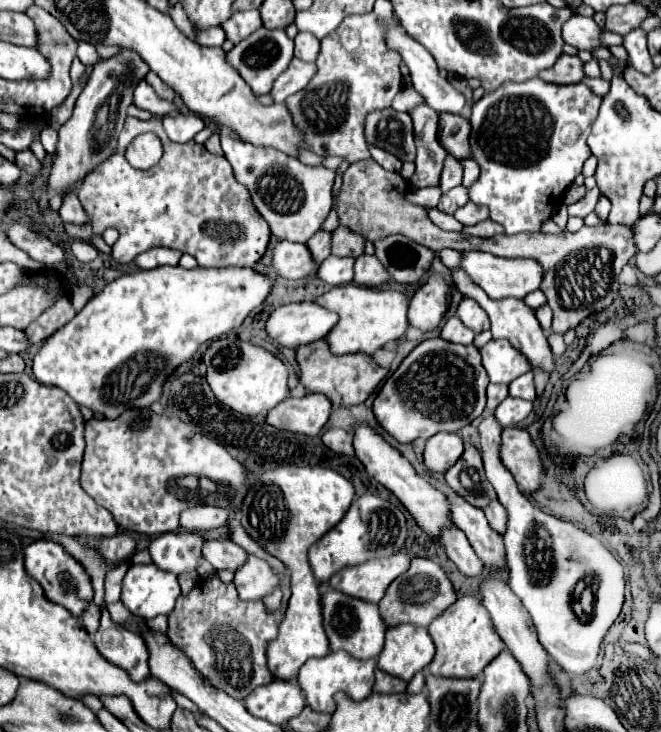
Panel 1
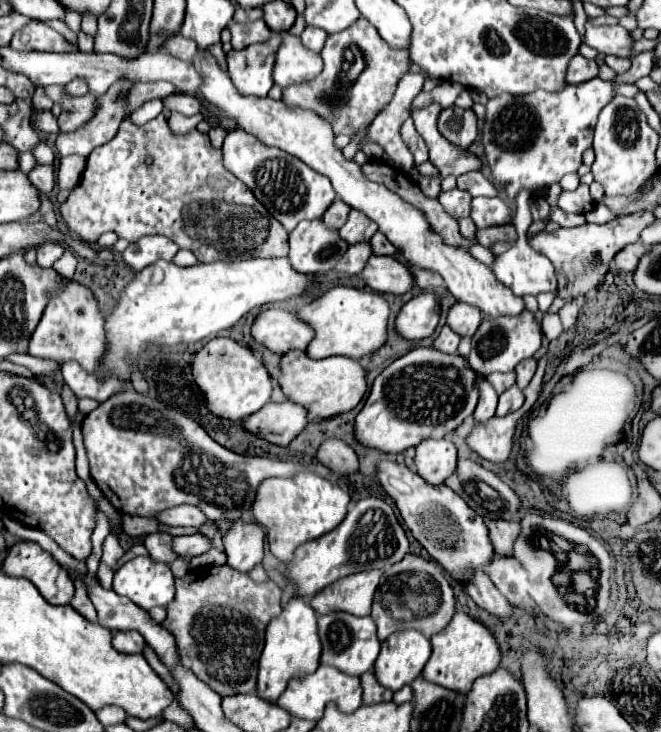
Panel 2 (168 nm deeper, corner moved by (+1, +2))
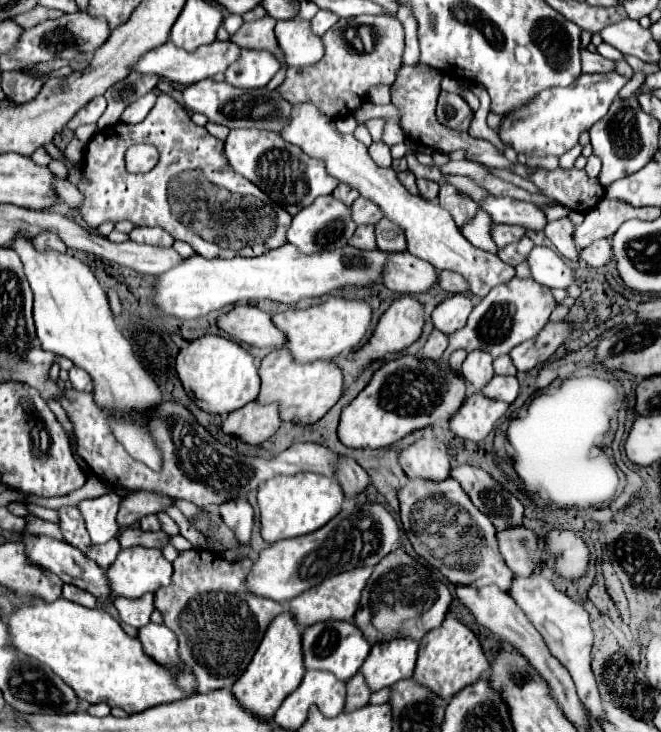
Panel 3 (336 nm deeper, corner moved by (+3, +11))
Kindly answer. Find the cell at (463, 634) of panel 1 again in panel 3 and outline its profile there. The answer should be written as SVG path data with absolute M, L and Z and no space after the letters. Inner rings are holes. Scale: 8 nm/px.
M447 616L439 628L431 630L429 634L425 634L425 638L421 638L419 658L417 658L417 668L415 668L413 680L425 684L429 690L433 690L441 698L449 700L461 688L465 688L467 684L473 684L477 678L481 678L489 668L491 668L491 664L483 652L479 638L475 636L475 632L471 628L467 628L463 622L459 622L457 618Z

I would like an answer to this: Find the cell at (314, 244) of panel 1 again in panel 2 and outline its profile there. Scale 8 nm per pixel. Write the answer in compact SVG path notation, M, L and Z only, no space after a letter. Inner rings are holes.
M335 199L335 201L329 205L329 209L325 211L323 221L325 221L325 225L329 225L331 229L339 229L339 227L347 221L349 211L351 211L351 207L349 207L347 203L343 203L341 199Z

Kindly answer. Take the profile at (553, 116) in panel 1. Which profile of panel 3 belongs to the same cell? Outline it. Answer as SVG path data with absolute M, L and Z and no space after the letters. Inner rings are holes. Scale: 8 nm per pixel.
M607 72L607 74L581 74L571 86L565 88L549 88L539 92L529 104L523 104L521 108L515 108L515 112L507 114L499 126L499 138L503 144L511 146L517 154L525 154L527 158L545 158L545 156L561 156L567 150L571 150L579 142L579 134L589 130L597 120L601 120L619 90L627 84L627 78L617 74L617 72Z

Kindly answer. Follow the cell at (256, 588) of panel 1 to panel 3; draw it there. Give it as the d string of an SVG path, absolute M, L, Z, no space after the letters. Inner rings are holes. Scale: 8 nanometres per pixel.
M231 500L221 504L221 518L235 532L239 544L251 544L255 512L247 500Z

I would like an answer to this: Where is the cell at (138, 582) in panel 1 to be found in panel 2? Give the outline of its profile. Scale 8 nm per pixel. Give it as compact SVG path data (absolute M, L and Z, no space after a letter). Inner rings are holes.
M135 557L115 571L113 591L149 611L157 605L165 607L175 597L173 581L167 563L157 563L151 557Z

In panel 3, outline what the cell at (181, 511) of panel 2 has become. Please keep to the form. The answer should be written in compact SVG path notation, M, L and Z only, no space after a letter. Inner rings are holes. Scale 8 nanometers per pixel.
M131 492L121 502L121 508L119 508L119 514L117 514L117 522L119 522L121 528L133 526L143 516L165 512L171 506L175 506L173 498L165 498L165 496L153 494L153 492Z

